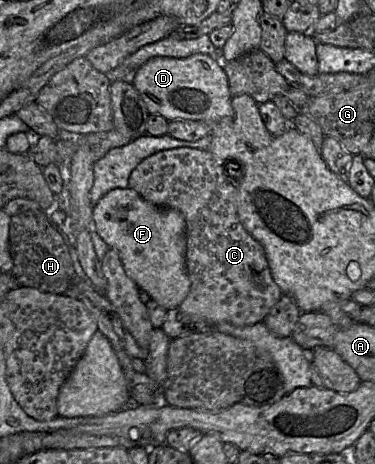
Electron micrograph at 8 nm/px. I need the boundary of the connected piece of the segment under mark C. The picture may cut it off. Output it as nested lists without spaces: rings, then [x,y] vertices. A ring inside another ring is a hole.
[[[188,147],[162,150],[145,158],[135,167],[135,169],[130,174],[128,188],[135,190],[144,200],[156,206],[179,210],[185,218],[187,238],[186,267],[191,281],[191,287],[187,297],[183,303],[178,306],[178,308],[182,312],[199,316],[211,322],[227,322],[234,326],[253,325],[264,321],[269,311],[282,297],[283,292],[274,281],[264,248],[246,231],[239,219],[237,212],[238,187],[236,186],[236,182],[233,182],[232,176],[225,175],[222,163],[223,160],[215,157],[208,150],[199,150]]]

